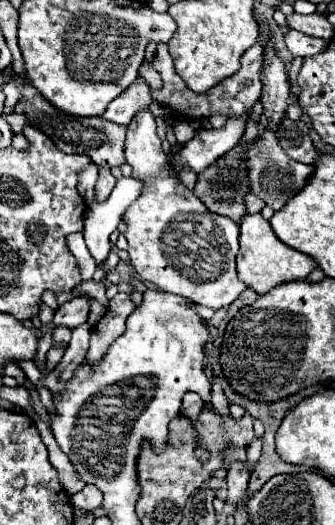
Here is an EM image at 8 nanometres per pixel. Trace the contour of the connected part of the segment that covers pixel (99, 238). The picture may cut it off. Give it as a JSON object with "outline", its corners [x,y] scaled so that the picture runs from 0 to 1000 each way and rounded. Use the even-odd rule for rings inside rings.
{"outline":[[[364,337],[346,345],[334,371],[310,387],[275,383],[257,398],[251,455],[269,486],[293,509],[310,509],[328,482],[328,448],[352,432],[364,406],[418,371],[418,345],[394,337]]]}

